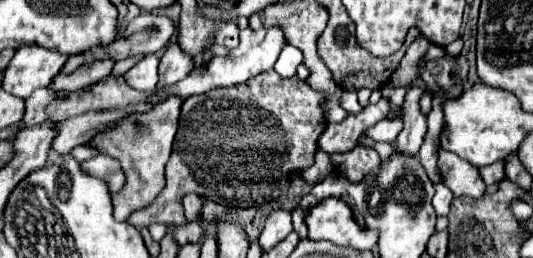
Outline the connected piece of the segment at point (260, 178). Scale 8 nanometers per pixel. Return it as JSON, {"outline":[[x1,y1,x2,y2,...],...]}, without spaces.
{"outline":[[268,70,268,72,262,72,258,76,252,76,246,84,238,84,234,88,214,88,202,96,190,96,184,100,182,104,182,110,180,110,180,124,178,124,178,132,176,132,176,138,174,138,174,146,172,146,172,156,166,164,166,186,164,190,160,192,158,200,154,200,152,204,148,204,146,208,140,208,134,216,130,216,130,220,126,220,128,224,140,228,140,226,150,226,150,224,170,224,174,222,176,226,180,226,180,210,182,210,182,198,186,194,204,194,206,198,210,200,216,200,218,204,224,204,224,206,236,206,236,208,242,208,242,206,258,206,258,204,266,204,266,202,272,202,276,198,280,198,286,190,288,190,288,184,290,184,290,178,306,168,310,168,314,164,314,156,316,156,316,150,318,150,318,138,326,126,326,120,324,120,324,114,320,110,320,94,314,92,304,80,292,76,292,78,282,78,276,70]]}

